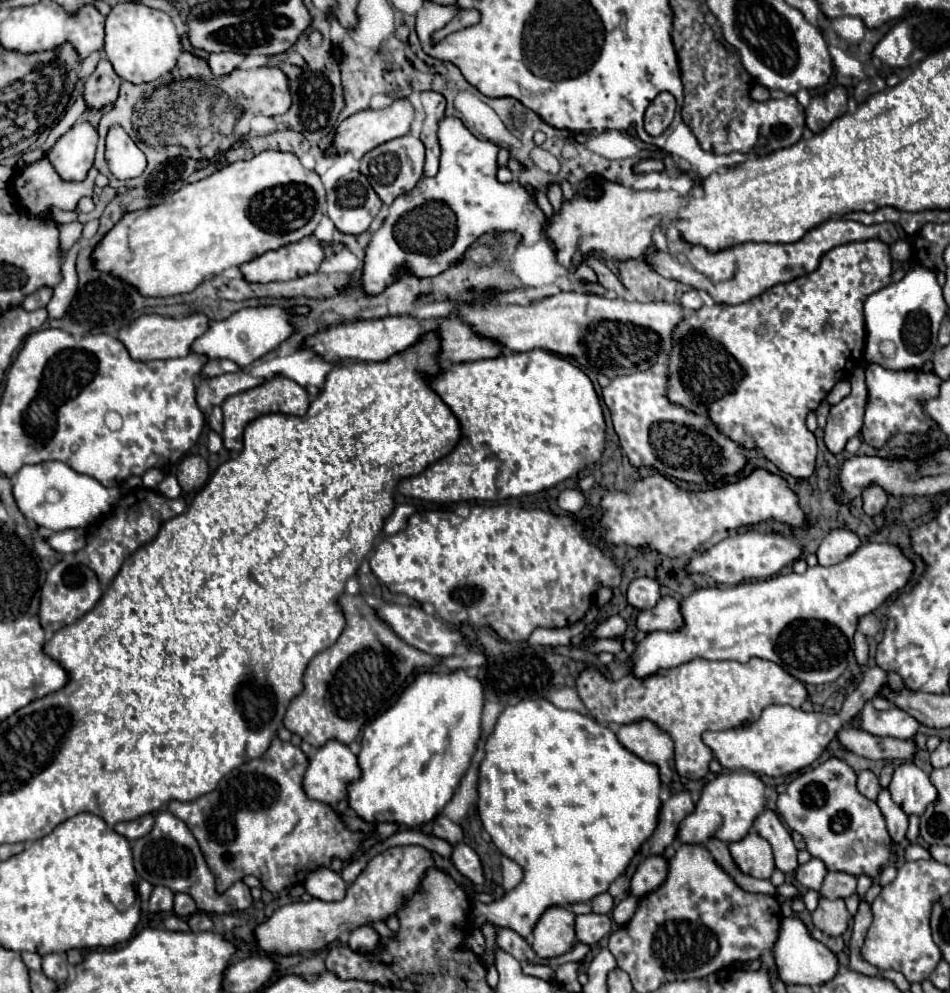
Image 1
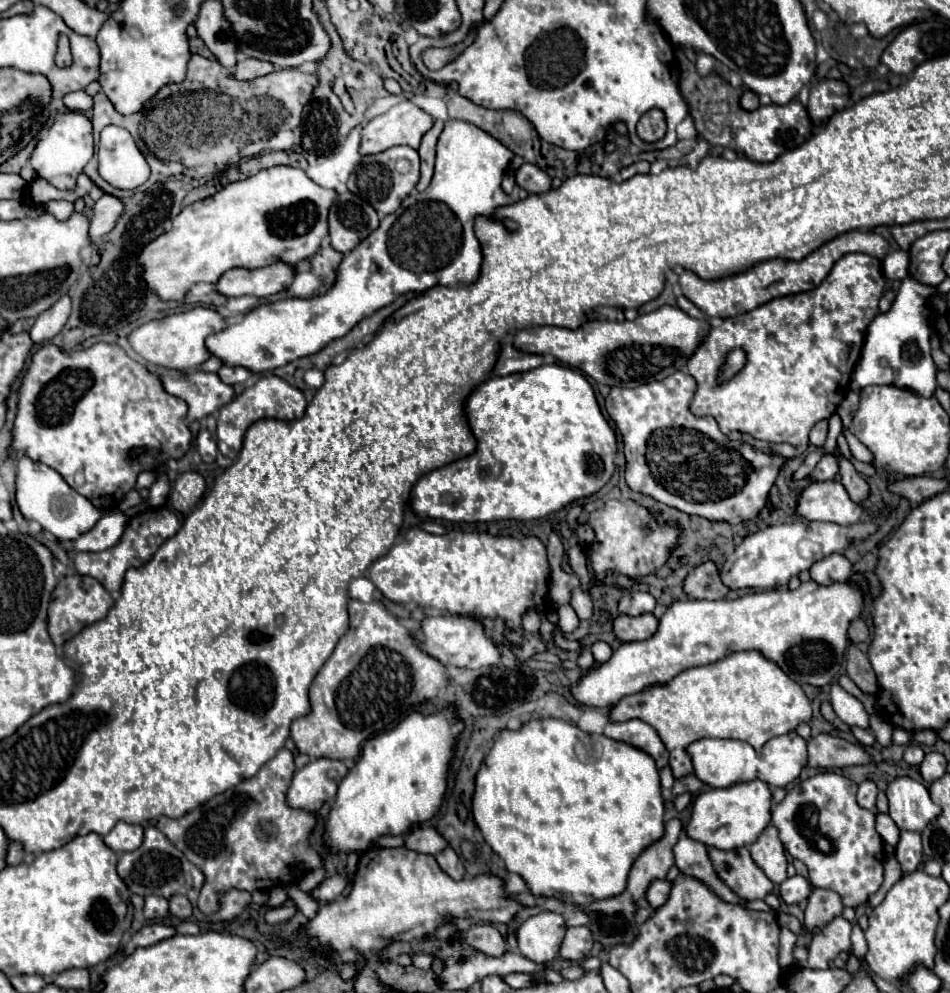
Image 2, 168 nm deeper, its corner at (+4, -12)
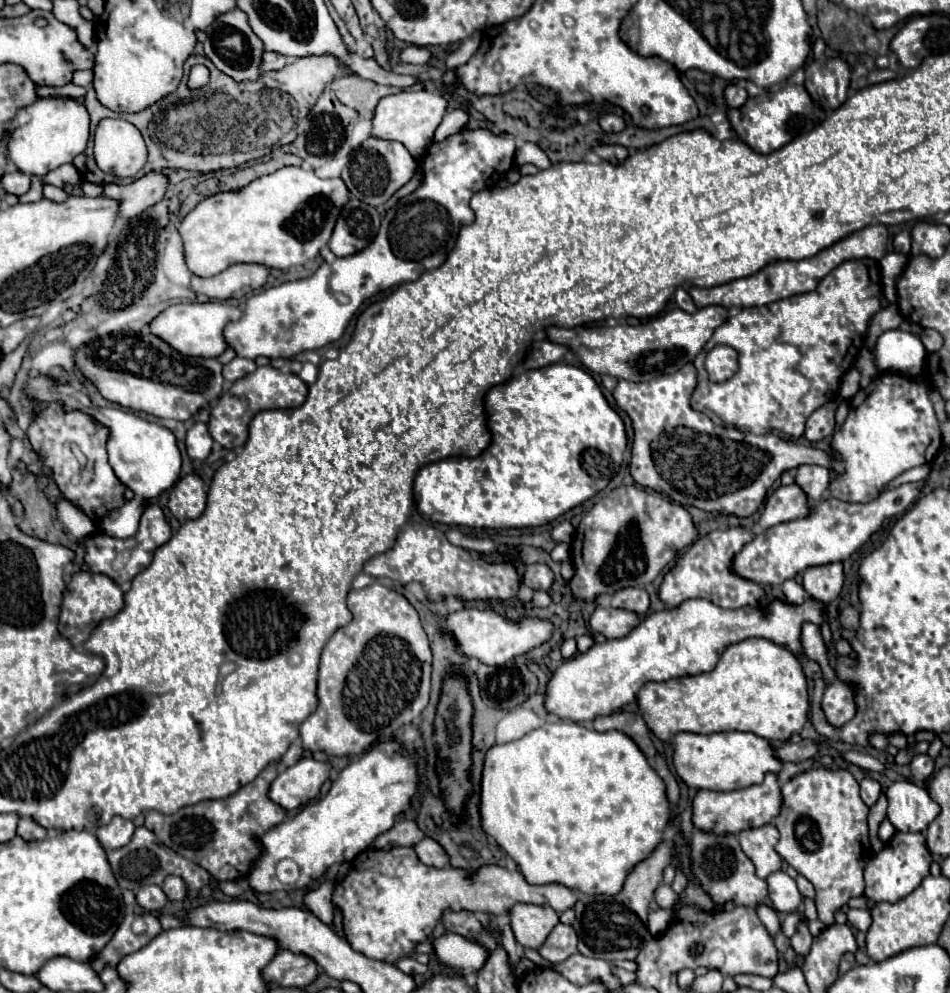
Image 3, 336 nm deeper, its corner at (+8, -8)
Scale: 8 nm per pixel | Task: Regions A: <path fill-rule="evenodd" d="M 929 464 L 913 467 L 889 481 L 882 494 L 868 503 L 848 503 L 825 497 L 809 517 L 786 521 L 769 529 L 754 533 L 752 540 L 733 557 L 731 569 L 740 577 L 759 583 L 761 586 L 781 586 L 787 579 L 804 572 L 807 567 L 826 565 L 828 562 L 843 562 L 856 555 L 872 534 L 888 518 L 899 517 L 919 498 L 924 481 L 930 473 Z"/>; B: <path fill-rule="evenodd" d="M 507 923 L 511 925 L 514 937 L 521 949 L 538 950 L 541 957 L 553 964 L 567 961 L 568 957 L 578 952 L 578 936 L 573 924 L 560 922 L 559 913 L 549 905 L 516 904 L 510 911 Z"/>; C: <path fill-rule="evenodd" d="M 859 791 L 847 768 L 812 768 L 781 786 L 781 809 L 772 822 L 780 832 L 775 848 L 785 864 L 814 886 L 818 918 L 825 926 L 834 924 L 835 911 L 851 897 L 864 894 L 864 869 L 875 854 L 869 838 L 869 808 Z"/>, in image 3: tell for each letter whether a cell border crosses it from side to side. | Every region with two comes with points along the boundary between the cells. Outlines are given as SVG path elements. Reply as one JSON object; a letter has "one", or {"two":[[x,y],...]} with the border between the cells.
{"A":{"two":[[923,481],[905,482],[894,488],[884,489]]},"B":{"two":[[560,923],[558,922],[551,929],[539,950]]},"C":"one"}

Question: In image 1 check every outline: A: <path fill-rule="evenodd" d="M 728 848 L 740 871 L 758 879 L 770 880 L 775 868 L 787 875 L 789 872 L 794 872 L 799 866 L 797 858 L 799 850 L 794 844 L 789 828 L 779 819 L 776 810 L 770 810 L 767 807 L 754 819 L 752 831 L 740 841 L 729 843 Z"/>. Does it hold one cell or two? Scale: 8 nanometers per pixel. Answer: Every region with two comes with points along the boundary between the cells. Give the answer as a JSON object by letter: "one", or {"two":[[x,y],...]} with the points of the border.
{"A":{"two":[[752,831],[757,832],[770,845],[775,867]]}}

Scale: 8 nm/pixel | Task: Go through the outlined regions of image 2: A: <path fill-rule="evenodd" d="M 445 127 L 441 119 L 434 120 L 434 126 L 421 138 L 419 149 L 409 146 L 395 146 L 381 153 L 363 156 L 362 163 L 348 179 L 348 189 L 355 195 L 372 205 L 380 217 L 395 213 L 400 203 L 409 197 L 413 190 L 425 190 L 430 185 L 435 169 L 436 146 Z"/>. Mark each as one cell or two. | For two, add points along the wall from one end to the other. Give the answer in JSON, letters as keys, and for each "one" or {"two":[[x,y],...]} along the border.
{"A":{"two":[[417,149],[420,161],[420,175],[415,184],[415,189]]}}

